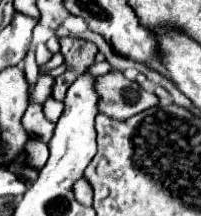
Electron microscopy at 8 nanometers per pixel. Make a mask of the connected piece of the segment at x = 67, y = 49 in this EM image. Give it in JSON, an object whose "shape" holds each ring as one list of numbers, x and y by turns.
{"shape":[[60,38,60,54,64,56,66,72,56,78,56,84,52,90,54,100,64,100,66,90,76,80,76,76,86,72,94,64,98,48,94,42,88,42,88,40]]}

